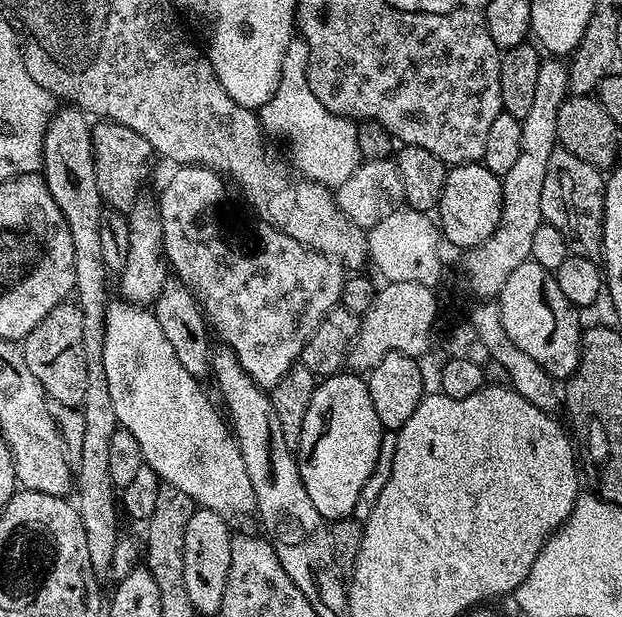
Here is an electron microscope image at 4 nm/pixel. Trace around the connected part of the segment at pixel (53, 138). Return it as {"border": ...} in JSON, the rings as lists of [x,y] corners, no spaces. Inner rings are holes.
{"border":[[[66,104],[55,109],[50,123],[46,129],[44,148],[42,149],[42,169],[40,171],[48,184],[48,192],[52,192],[52,200],[60,212],[64,212],[64,220],[68,224],[68,232],[72,232],[72,252],[74,253],[74,290],[76,291],[76,305],[84,320],[84,356],[88,368],[88,388],[84,392],[81,412],[84,416],[84,444],[80,448],[80,460],[76,464],[76,490],[78,498],[76,505],[78,514],[84,524],[84,532],[88,536],[88,556],[92,560],[92,568],[96,572],[110,570],[114,550],[118,547],[120,531],[118,531],[118,518],[114,515],[116,510],[116,487],[110,481],[108,468],[108,444],[112,444],[112,436],[120,428],[116,407],[112,404],[112,396],[108,393],[108,380],[104,376],[102,353],[104,352],[104,332],[106,331],[106,277],[108,271],[104,260],[100,256],[100,216],[104,209],[102,194],[96,184],[96,168],[94,167],[94,145],[92,144],[92,122],[86,111],[79,110],[73,104]]]}

